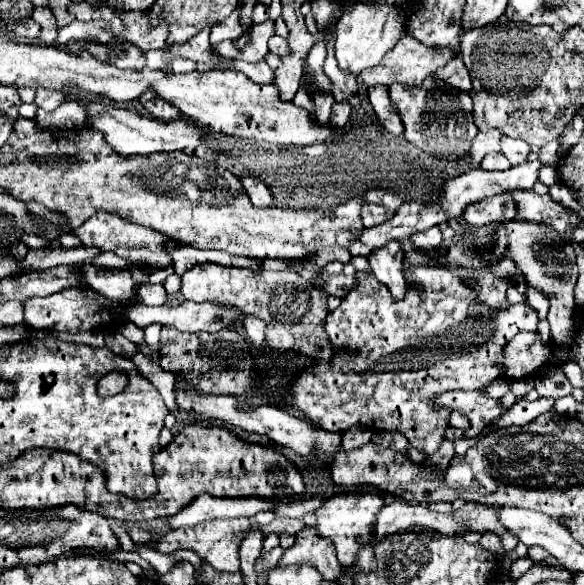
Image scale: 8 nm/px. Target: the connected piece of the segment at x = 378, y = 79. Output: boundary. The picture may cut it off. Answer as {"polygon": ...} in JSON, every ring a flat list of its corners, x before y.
{"polygon":[[404,35,404,37,384,55,384,63,380,63,378,67,365,69,361,73,361,79,367,86,402,83,402,85,410,85,410,87,420,87,420,83,422,83,428,75,432,75,432,73,436,73,438,69,442,69,450,59,452,59,452,51,430,49,430,47,418,43,414,37]]}

